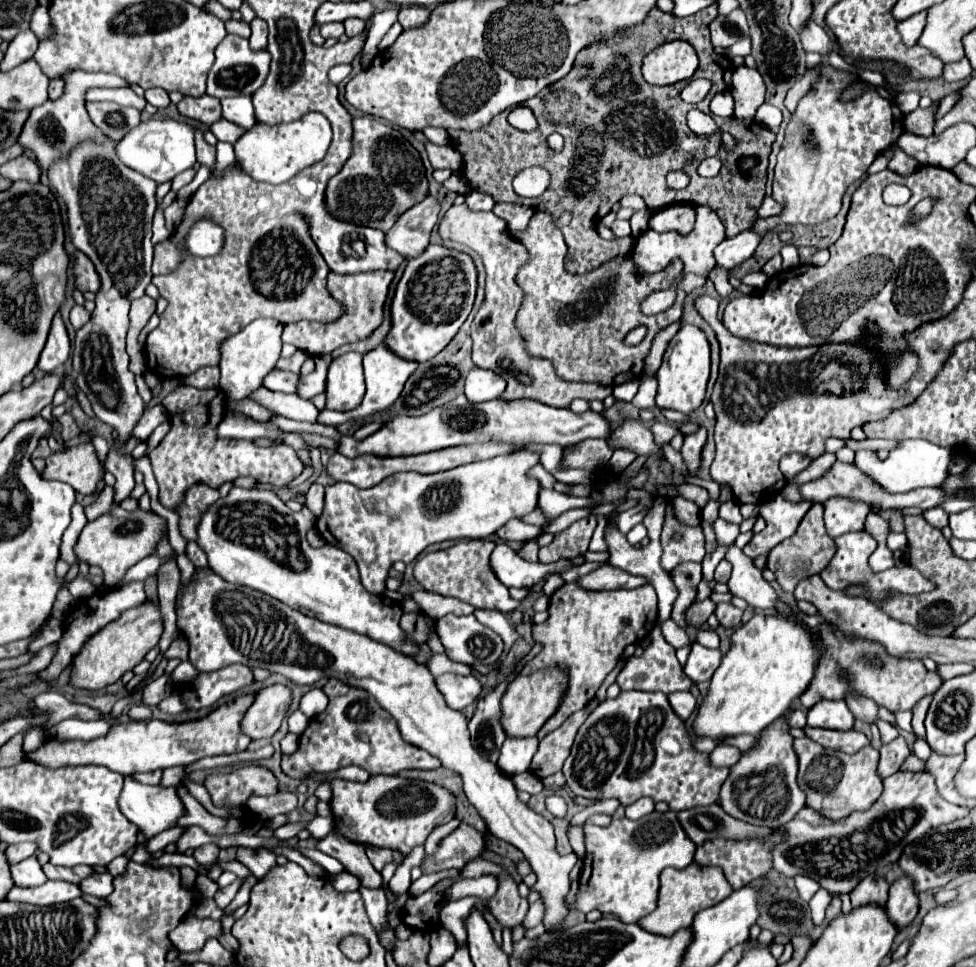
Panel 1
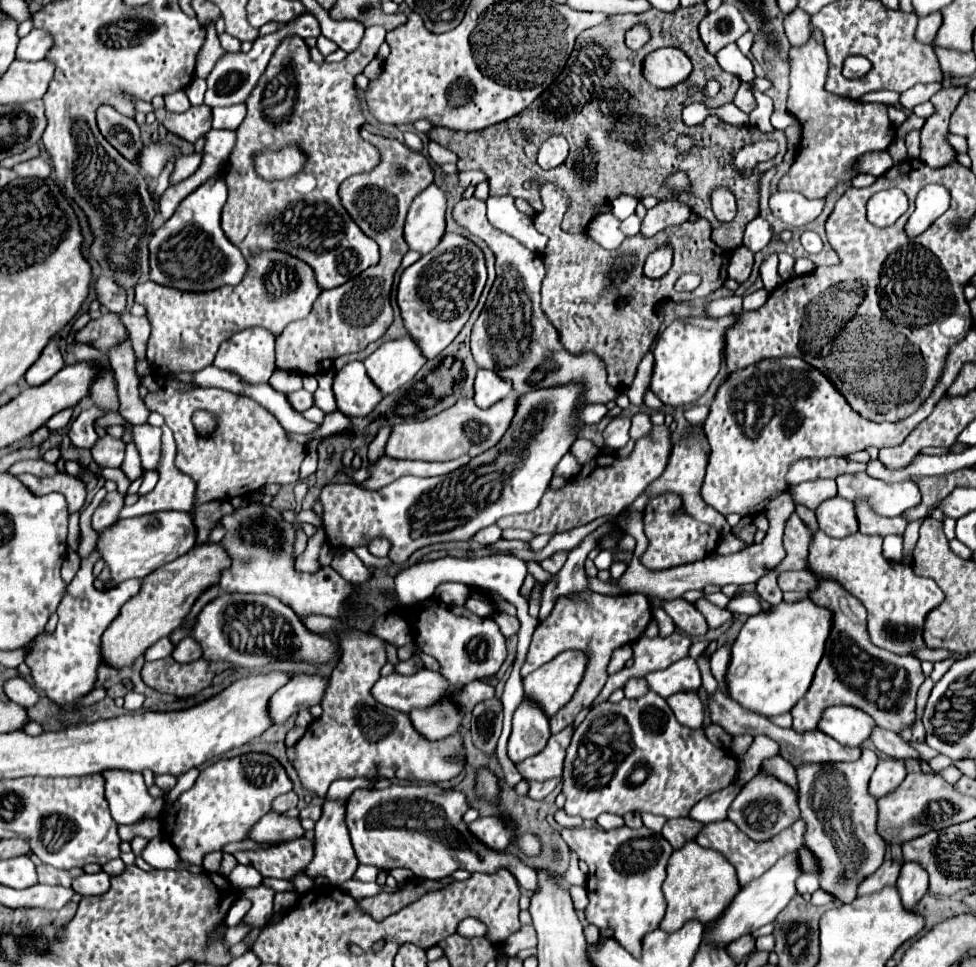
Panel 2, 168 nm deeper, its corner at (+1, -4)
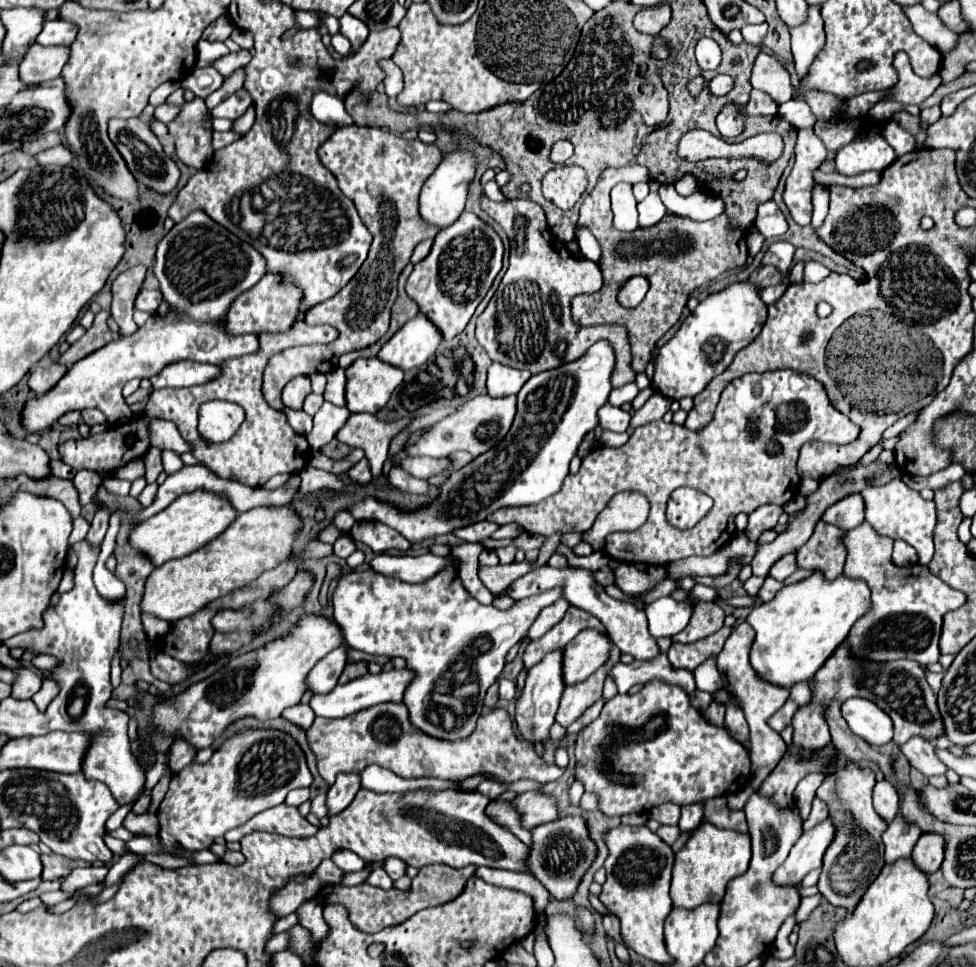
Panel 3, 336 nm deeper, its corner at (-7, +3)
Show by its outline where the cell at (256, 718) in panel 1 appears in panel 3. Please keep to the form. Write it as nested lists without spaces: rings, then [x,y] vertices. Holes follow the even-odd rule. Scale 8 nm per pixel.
[[[341,645],[327,653],[309,673],[307,677],[307,689],[311,693],[329,693],[337,685],[339,675],[343,673],[347,665],[347,647]]]

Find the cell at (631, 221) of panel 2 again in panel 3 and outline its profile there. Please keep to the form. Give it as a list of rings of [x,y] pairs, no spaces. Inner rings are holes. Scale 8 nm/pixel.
[[[651,191],[639,205],[639,225],[641,227],[653,227],[657,225],[665,215],[667,215],[667,209],[659,197],[657,191]]]

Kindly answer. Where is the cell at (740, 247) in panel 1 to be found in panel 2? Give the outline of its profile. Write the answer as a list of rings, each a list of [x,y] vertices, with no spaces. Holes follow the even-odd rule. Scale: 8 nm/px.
[[[755,218],[747,224],[747,230],[745,230],[745,236],[743,236],[743,246],[749,248],[753,254],[763,250],[769,240],[771,240],[773,232],[771,232],[771,226],[763,220],[763,218]]]

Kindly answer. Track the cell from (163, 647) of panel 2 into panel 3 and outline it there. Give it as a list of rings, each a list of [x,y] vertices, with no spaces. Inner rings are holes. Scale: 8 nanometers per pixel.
[[[145,611],[141,615],[141,621],[143,621],[143,629],[149,639],[157,639],[157,637],[161,637],[161,633],[167,633],[167,629],[169,629],[167,621],[163,621],[151,613],[145,613]]]

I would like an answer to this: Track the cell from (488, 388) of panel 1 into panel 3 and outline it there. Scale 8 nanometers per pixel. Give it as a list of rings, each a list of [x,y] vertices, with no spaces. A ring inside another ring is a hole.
[[[493,363],[487,373],[487,391],[491,397],[517,395],[519,389],[529,381],[529,377],[531,371],[519,371],[501,363]]]

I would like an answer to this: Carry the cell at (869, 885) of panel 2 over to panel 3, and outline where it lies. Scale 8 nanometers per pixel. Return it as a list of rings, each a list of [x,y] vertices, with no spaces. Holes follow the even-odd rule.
[[[903,815],[895,817],[895,821],[891,821],[883,833],[885,861],[893,863],[899,857],[909,857],[919,837],[921,829],[915,823],[907,823]]]

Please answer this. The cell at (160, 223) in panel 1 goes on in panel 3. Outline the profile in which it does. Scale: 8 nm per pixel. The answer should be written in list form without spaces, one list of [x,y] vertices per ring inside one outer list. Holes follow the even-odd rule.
[[[161,103],[155,107],[155,119],[159,119],[161,123],[171,123],[177,115],[179,115],[181,107],[179,105],[169,105],[169,103]]]

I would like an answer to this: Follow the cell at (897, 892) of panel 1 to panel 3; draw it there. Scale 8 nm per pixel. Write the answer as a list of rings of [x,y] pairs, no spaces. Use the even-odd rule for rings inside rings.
[[[923,833],[913,849],[913,861],[923,869],[925,873],[933,873],[941,867],[943,863],[943,853],[945,853],[945,839],[939,833]]]

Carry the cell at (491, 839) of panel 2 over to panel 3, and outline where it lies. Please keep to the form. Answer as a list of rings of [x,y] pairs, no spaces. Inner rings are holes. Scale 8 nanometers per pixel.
[[[545,791],[521,793],[513,801],[521,813],[521,823],[525,829],[533,829],[541,823],[553,821],[559,817],[557,799]]]

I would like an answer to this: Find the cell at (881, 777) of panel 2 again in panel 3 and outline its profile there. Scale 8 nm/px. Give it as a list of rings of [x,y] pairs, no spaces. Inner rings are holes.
[[[879,781],[875,785],[873,807],[883,821],[891,823],[895,819],[897,809],[899,809],[899,793],[893,789],[893,785],[889,785],[889,781]]]

